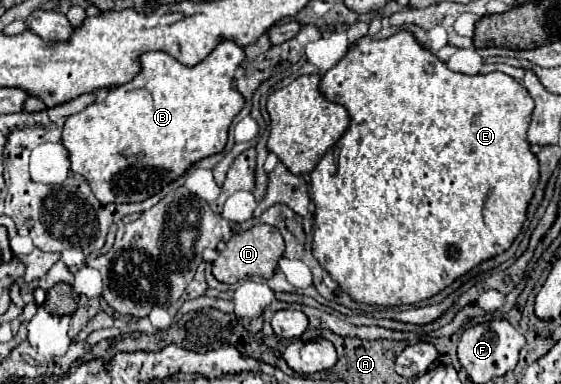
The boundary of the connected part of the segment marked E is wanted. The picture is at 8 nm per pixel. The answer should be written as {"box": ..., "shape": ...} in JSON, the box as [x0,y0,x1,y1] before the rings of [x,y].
{"box":[309,30,539,306],"shape":[[[401,30],[385,40],[373,40],[363,36],[357,40],[349,52],[321,76],[319,92],[333,100],[349,112],[349,128],[339,138],[339,142],[321,158],[321,162],[311,172],[309,194],[315,204],[315,220],[313,220],[313,256],[321,264],[323,270],[331,274],[331,278],[355,300],[363,304],[377,304],[377,306],[405,306],[405,304],[419,304],[425,298],[435,296],[449,284],[453,284],[459,276],[489,260],[501,252],[505,252],[515,236],[519,234],[529,200],[535,192],[539,180],[539,162],[535,154],[529,150],[527,142],[527,126],[531,122],[533,112],[533,98],[529,92],[511,76],[503,72],[491,74],[459,74],[447,68],[435,54],[421,48],[413,34]]]}

